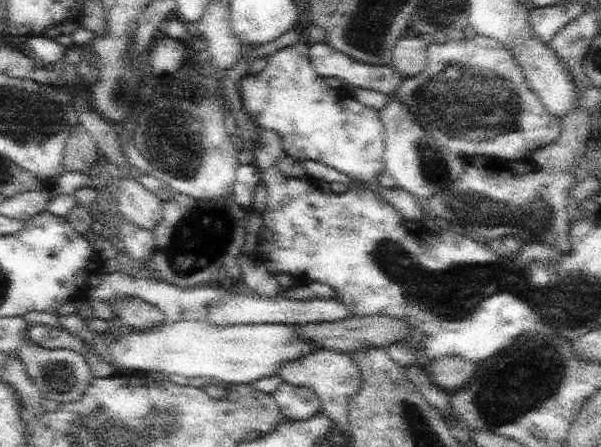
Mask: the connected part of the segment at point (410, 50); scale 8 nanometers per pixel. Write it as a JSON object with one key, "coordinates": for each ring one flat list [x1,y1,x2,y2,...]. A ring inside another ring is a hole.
{"coordinates":[[405,38,398,41,394,47,392,63,400,76,404,79,416,76,426,70,428,66,428,46,420,38]]}

